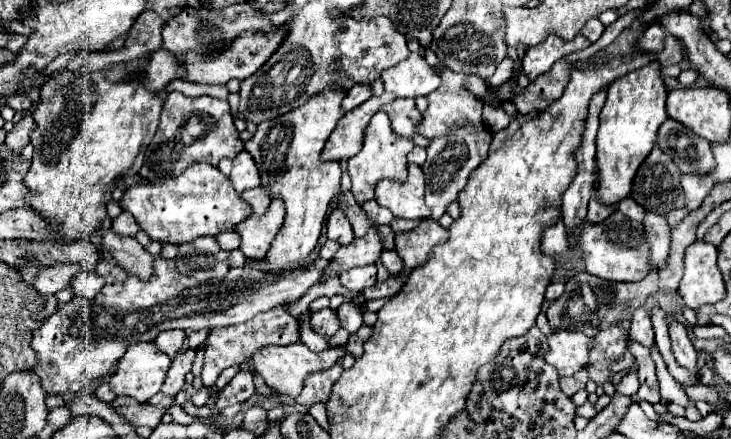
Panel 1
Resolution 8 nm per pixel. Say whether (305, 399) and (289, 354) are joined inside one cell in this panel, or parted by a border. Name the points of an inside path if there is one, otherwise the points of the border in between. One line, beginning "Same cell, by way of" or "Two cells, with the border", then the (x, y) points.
Two cells, with the border (295, 400), (300, 396), (305, 380), (311, 374), (327, 371), (335, 364), (339, 364)

